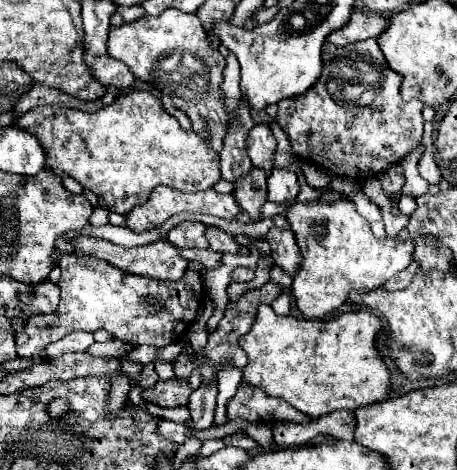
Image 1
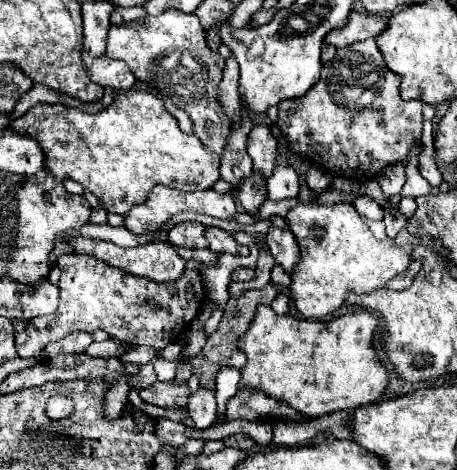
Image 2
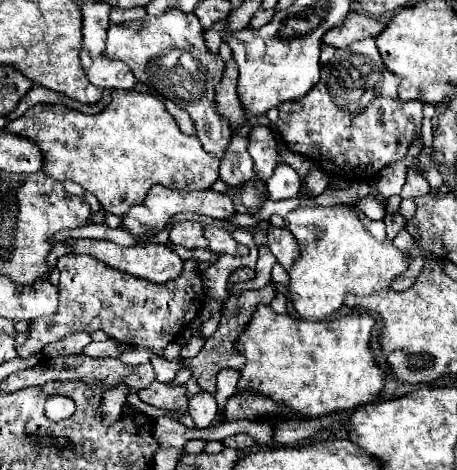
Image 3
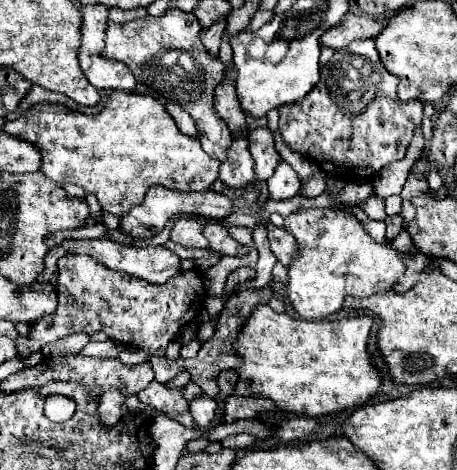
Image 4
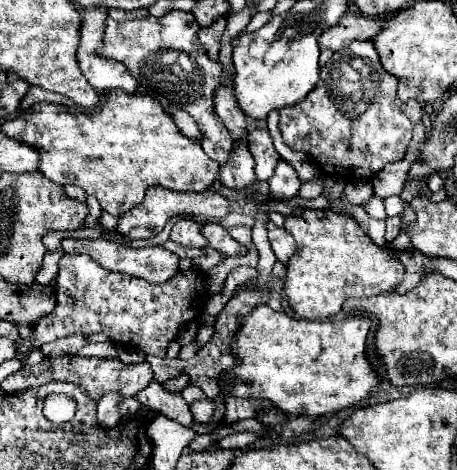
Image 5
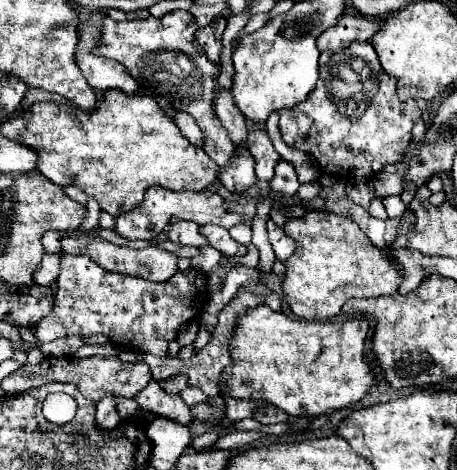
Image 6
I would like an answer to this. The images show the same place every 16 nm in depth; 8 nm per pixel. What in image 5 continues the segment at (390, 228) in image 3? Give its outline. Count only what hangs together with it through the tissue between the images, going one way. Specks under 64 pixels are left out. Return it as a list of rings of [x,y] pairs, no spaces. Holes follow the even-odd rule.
[[[400,216],[386,218],[386,240],[388,240],[388,242],[392,242],[392,240],[398,236],[400,226],[402,226],[402,218],[400,218]]]

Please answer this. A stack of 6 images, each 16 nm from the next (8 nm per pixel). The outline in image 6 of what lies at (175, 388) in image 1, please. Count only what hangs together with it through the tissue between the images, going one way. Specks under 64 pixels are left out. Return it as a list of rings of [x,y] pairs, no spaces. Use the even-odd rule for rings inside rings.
[[[152,382],[148,388],[136,394],[136,402],[154,414],[172,418],[180,424],[188,424],[188,406],[180,394],[168,394],[160,388],[158,382]]]

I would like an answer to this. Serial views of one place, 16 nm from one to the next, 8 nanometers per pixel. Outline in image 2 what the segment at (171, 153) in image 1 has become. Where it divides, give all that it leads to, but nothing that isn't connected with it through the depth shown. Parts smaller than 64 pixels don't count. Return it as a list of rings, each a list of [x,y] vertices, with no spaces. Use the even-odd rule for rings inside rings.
[[[118,90],[114,102],[96,114],[60,104],[38,104],[16,118],[10,128],[26,130],[40,140],[46,154],[46,172],[58,180],[76,180],[96,194],[108,212],[122,216],[132,206],[144,204],[148,192],[158,184],[182,192],[196,192],[208,190],[220,180],[220,158],[206,150],[194,132],[182,132],[178,120],[150,92]]]

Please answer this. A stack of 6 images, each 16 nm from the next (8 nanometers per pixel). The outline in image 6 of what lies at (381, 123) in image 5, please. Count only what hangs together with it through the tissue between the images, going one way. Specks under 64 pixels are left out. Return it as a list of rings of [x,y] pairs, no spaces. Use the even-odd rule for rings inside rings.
[[[352,42],[344,52],[332,54],[330,62],[320,68],[320,78],[316,88],[308,94],[308,100],[296,104],[294,108],[280,110],[280,132],[284,142],[312,156],[324,174],[334,174],[344,180],[364,180],[372,178],[386,164],[400,162],[412,140],[412,128],[422,118],[422,112],[414,100],[402,102],[396,96],[396,78],[388,76],[378,60],[372,42]]]

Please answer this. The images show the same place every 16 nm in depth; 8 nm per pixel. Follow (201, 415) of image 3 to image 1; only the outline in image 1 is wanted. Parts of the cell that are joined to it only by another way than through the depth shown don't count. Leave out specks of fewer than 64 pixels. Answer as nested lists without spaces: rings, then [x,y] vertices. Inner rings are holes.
[[[218,376],[214,388],[204,388],[200,386],[198,390],[192,392],[188,410],[192,414],[192,424],[188,426],[190,432],[196,430],[206,430],[214,422],[214,408],[216,408],[216,394],[218,394]]]

